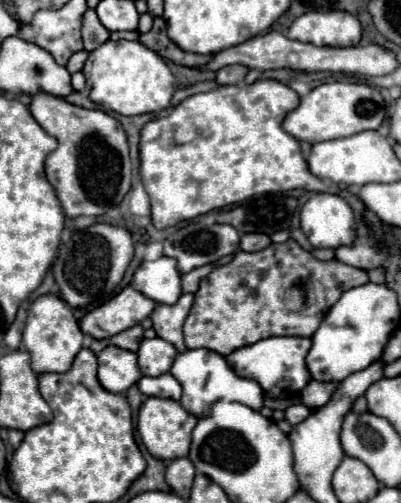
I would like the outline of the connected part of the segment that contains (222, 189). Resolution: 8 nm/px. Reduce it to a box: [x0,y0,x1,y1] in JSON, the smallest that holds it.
[140,80,366,228]

